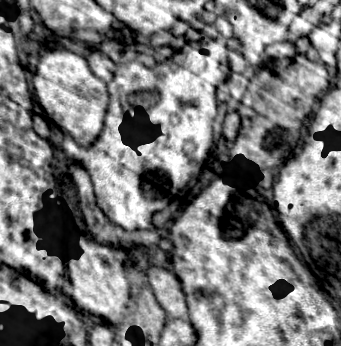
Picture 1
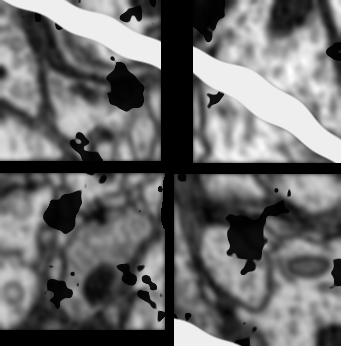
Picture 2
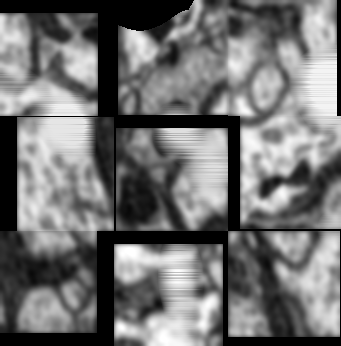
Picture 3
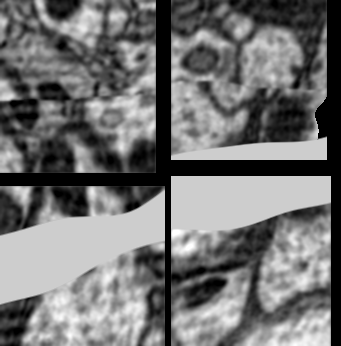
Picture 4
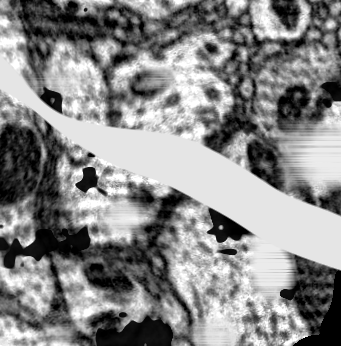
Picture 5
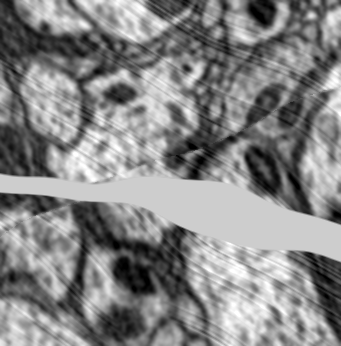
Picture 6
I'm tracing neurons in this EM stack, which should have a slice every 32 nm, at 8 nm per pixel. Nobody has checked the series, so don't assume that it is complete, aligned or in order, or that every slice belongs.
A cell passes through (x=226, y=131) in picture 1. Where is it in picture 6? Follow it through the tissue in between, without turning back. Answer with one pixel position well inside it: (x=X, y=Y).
(x=216, y=106)

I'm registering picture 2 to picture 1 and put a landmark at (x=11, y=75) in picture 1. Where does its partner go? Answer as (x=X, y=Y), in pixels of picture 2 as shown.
(x=178, y=245)

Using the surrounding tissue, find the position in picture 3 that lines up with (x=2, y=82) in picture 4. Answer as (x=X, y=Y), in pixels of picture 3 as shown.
(x=227, y=102)

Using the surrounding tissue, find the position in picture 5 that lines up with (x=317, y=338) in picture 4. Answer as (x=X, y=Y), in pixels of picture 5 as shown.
(x=0, y=344)

